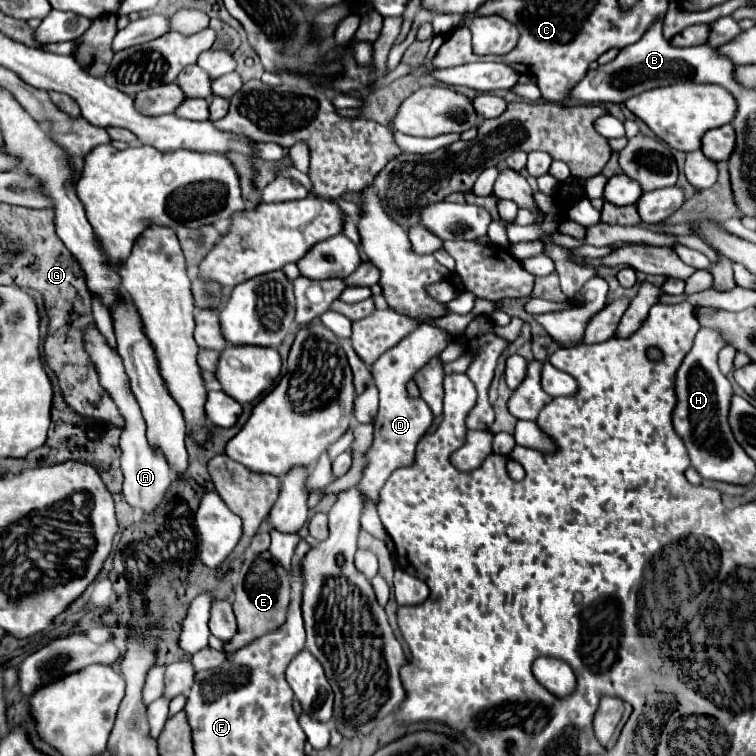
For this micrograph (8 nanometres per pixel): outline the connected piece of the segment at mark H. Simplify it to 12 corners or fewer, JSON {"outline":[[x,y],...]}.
{"outline":[[699,329],[677,371],[673,427],[703,479],[747,485],[727,421],[727,341]]}

